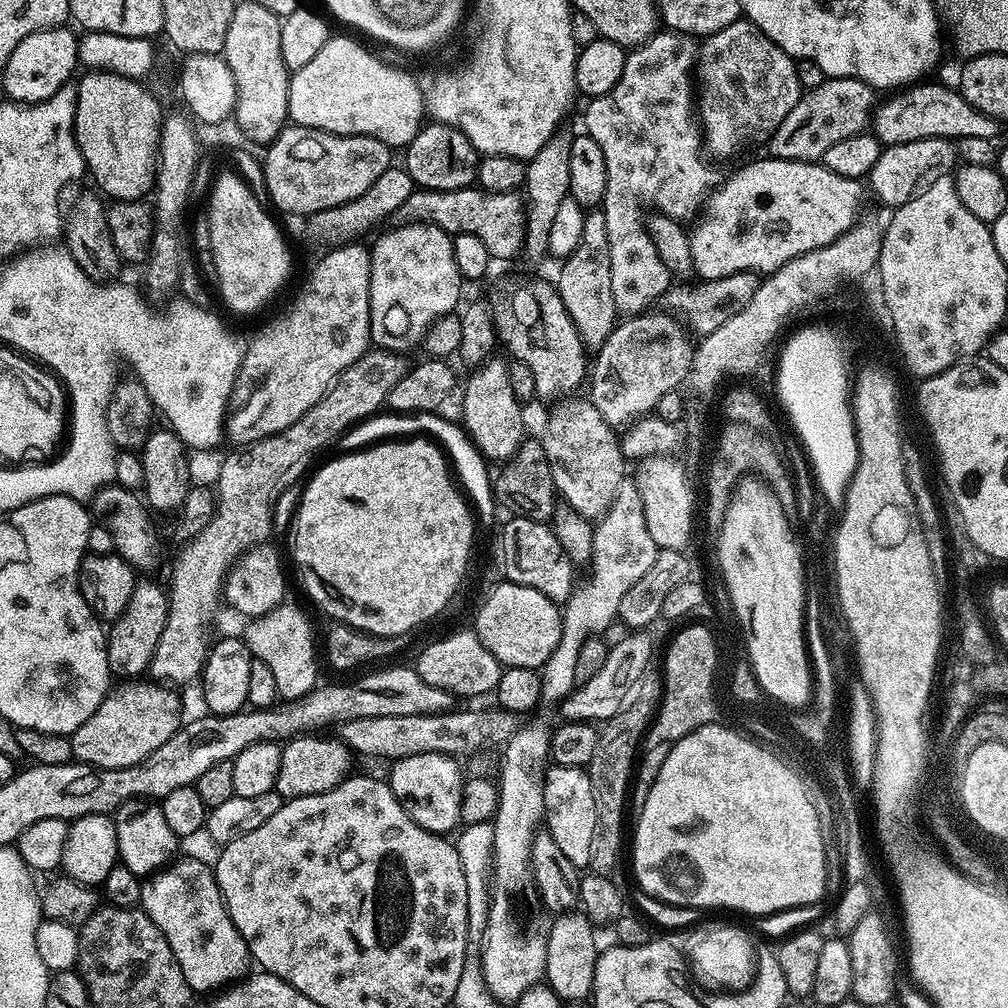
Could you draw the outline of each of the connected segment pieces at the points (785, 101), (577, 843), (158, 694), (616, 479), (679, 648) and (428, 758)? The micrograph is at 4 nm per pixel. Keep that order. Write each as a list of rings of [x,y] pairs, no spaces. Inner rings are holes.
[[[746,18],[735,20],[726,30],[718,30],[699,45],[698,59],[694,65],[694,84],[698,89],[698,127],[702,144],[709,157],[728,160],[751,144],[763,145],[782,126],[782,118],[798,106],[802,89],[798,82],[796,61],[786,55],[758,26]]]
[[[557,764],[549,767],[544,775],[544,817],[546,830],[554,838],[558,850],[574,862],[577,870],[588,868],[590,846],[594,842],[596,811],[594,810],[594,790],[590,790],[590,778],[581,768],[567,768]]]
[[[128,678],[117,684],[120,685],[117,688],[115,685],[106,693],[98,710],[94,710],[94,714],[90,714],[90,718],[86,718],[86,722],[82,722],[82,726],[78,726],[78,730],[72,732],[70,737],[72,755],[79,763],[89,764],[95,768],[134,766],[138,762],[150,758],[150,754],[154,754],[154,750],[158,750],[158,746],[170,742],[170,738],[182,726],[180,696],[176,693],[179,691],[148,678]]]
[[[564,398],[548,416],[542,443],[550,462],[556,491],[563,503],[569,504],[578,514],[599,518],[614,502],[621,484],[625,483],[626,461],[620,449],[617,429],[604,421],[602,414],[592,405],[591,399]]]
[[[692,624],[669,642],[668,653],[662,657],[662,695],[642,741],[645,749],[663,749],[676,744],[686,738],[686,734],[717,719],[709,689],[713,664],[712,635],[713,629],[708,629],[706,625]]]
[[[414,754],[391,765],[392,773],[387,773],[386,779],[392,785],[392,793],[418,826],[448,834],[452,827],[460,824],[460,802],[466,776],[456,764],[459,763],[453,757],[442,754]]]

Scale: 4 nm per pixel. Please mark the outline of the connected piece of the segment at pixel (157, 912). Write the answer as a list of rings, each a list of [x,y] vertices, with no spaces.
[[[179,860],[143,881],[139,907],[166,934],[166,942],[170,942],[174,958],[182,966],[182,974],[186,974],[193,993],[215,993],[237,983],[249,971],[248,947],[230,918],[215,871],[200,860]]]

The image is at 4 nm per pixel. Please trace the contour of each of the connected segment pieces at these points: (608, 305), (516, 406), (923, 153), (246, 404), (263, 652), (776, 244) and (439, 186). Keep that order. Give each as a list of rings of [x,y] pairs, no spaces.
[[[592,210],[585,215],[582,242],[561,264],[564,265],[560,268],[560,277],[555,277],[554,283],[566,306],[566,314],[570,314],[585,349],[598,350],[618,323],[614,294],[610,291],[610,242],[606,242],[603,211]]]
[[[492,358],[468,380],[464,388],[464,420],[462,427],[469,440],[476,445],[485,461],[503,462],[509,460],[526,438],[524,416],[520,413],[521,401],[516,399],[514,389],[510,386],[508,364]]]
[[[922,138],[918,142],[890,144],[881,151],[878,162],[874,162],[870,183],[880,195],[881,202],[889,204],[889,209],[895,210],[910,202],[910,198],[922,194],[922,190],[930,190],[938,178],[949,175],[957,164],[958,148],[951,140]]]
[[[353,242],[333,247],[320,260],[320,265],[313,270],[308,276],[308,281],[300,288],[300,293],[292,300],[292,305],[285,312],[280,312],[249,344],[243,349],[244,357],[240,363],[240,369],[236,375],[236,381],[232,387],[232,396],[228,400],[228,410],[224,422],[224,430],[227,439],[232,439],[236,446],[251,446],[255,440],[264,440],[268,436],[278,434],[282,430],[286,430],[290,426],[294,426],[294,422],[298,422],[298,418],[302,418],[302,414],[306,414],[306,410],[310,410],[320,399],[332,388],[337,378],[354,363],[357,358],[364,355],[370,348],[370,266],[372,265],[372,254],[367,247],[363,248],[363,243]]]
[[[285,602],[266,614],[249,619],[247,624],[248,629],[244,632],[245,641],[243,640],[243,643],[259,663],[265,664],[273,672],[278,685],[278,697],[281,701],[297,700],[317,687],[316,656],[318,660],[318,644],[317,641],[316,644],[312,641],[312,624],[304,617],[302,609],[295,608],[291,602]]]
[[[767,159],[750,161],[745,168],[738,169],[717,192],[715,189],[699,213],[700,221],[690,228],[692,267],[695,275],[700,275],[701,281],[726,278],[739,272],[773,272],[790,262],[790,258],[798,258],[810,250],[818,250],[834,242],[857,223],[861,181],[842,178],[820,162],[807,164],[797,160]]]
[[[429,123],[421,127],[419,134],[406,149],[408,157],[402,160],[410,178],[420,188],[430,190],[458,190],[470,188],[480,175],[481,153],[461,131],[447,124]]]

